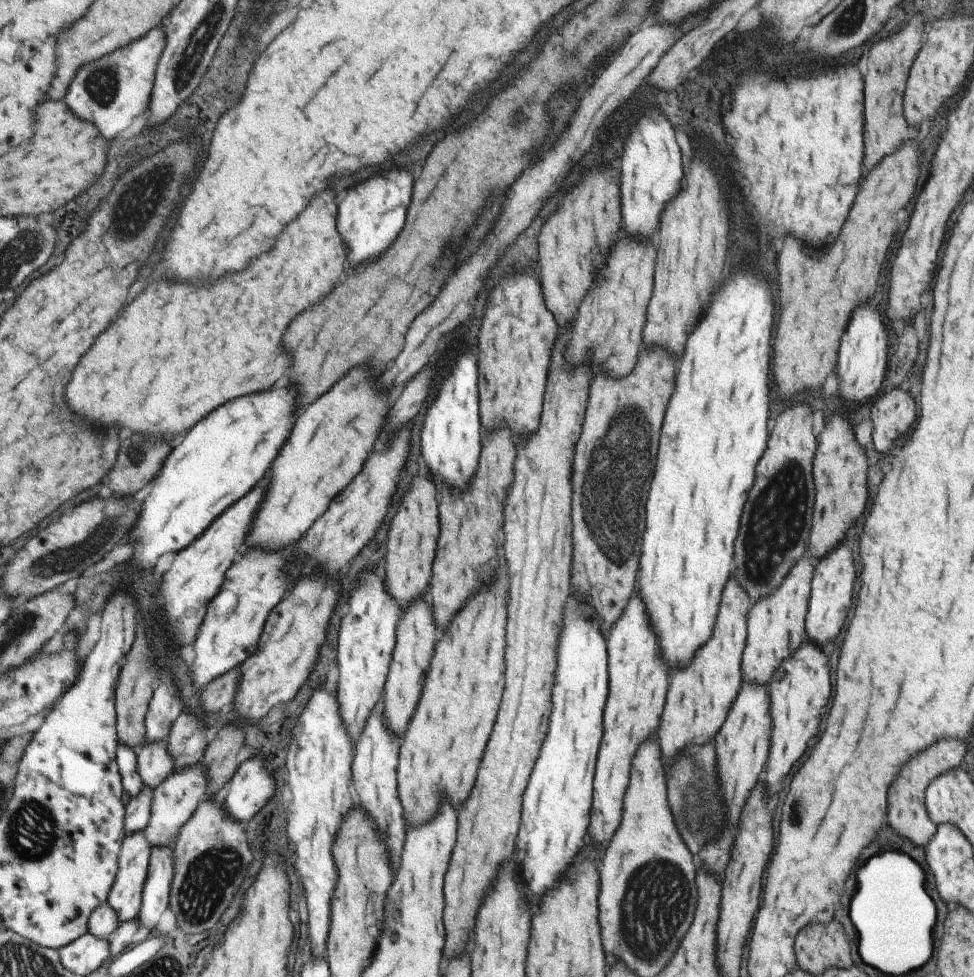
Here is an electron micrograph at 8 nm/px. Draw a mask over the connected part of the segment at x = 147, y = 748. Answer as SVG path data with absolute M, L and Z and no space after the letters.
M165 740L145 743L135 753L140 780L152 790L174 770L174 760L166 749Z

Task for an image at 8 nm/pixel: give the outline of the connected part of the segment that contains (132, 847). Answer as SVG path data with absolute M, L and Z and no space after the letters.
M141 829L129 833L122 840L115 880L106 898L120 924L137 916L151 849Z

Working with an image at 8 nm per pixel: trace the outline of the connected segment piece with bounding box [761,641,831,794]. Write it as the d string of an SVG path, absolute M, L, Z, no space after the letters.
M803 641L800 647L775 669L766 689L771 722L769 758L762 772L765 774L765 780L761 778L761 782L765 784L767 794L775 794L781 790L783 776L803 756L807 742L819 732L819 714L831 694L825 654L816 645Z

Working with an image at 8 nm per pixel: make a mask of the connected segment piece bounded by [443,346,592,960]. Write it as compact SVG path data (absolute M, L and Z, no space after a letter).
M559 346L551 352L551 372L547 374L545 394L543 394L543 412L539 426L525 441L514 445L517 456L513 463L513 480L505 508L503 508L503 556L505 556L506 577L506 623L505 623L505 686L499 704L499 712L493 724L493 732L485 746L475 786L471 788L469 798L463 802L463 808L457 812L457 838L451 852L451 862L445 874L443 884L443 926L445 926L445 948L443 958L451 960L463 954L467 944L467 934L473 928L473 918L481 906L481 900L487 896L489 888L495 882L497 868L501 862L511 860L513 842L519 828L521 812L521 794L527 786L527 778L535 764L539 746L547 734L547 718L551 712L551 684L555 672L555 654L559 633L562 631L564 605L570 592L570 558L572 555L570 498L572 495L572 458L574 446L581 432L584 410L591 382L591 368L580 365L567 372L563 364L563 350Z

